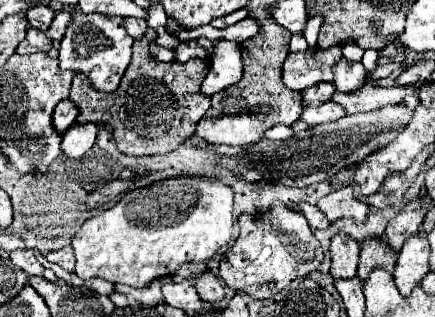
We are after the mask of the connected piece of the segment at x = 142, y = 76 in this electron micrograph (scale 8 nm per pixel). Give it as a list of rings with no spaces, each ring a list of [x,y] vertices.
[[[147,29],[145,35],[133,43],[133,59],[117,91],[97,91],[85,75],[77,75],[71,85],[69,99],[79,105],[77,123],[105,123],[113,131],[119,151],[127,155],[161,155],[177,149],[195,133],[199,119],[211,105],[211,99],[201,93],[201,83],[211,69],[211,59],[159,63],[149,53],[149,45],[155,39],[157,33]]]

